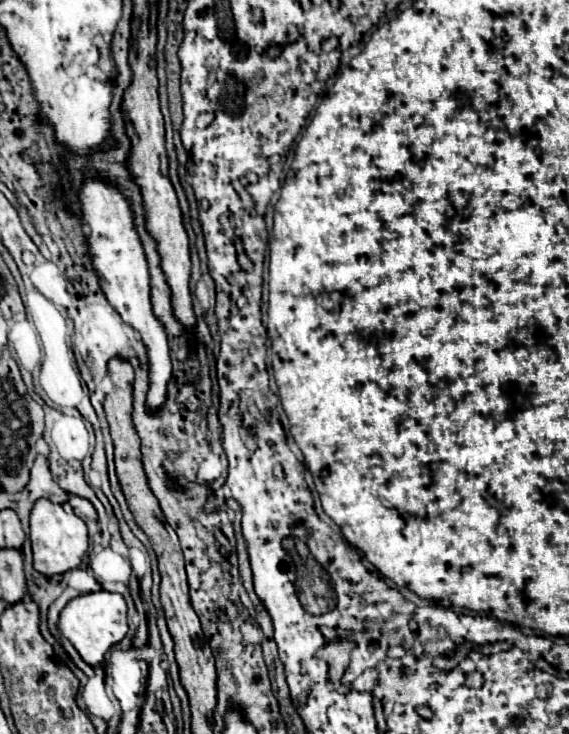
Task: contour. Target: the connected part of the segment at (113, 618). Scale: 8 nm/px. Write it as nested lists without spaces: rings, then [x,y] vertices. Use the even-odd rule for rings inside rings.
[[[107,590],[77,596],[63,608],[59,630],[67,640],[71,640],[71,644],[77,648],[77,652],[87,664],[97,666],[103,662],[107,650],[119,644],[129,632],[125,598],[121,594],[111,594]]]

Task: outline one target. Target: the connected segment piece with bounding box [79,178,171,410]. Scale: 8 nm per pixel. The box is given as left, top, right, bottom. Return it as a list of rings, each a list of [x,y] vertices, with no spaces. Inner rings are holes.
[[[101,178],[87,180],[79,192],[79,198],[83,204],[85,222],[91,226],[89,252],[93,258],[93,266],[101,278],[103,292],[105,292],[109,304],[121,314],[121,318],[127,324],[131,324],[141,334],[141,338],[147,346],[149,362],[151,362],[151,370],[149,370],[151,386],[147,392],[147,406],[151,410],[155,410],[167,398],[167,382],[171,378],[171,358],[169,358],[169,346],[167,346],[167,336],[165,336],[163,324],[157,320],[157,316],[153,314],[153,308],[151,308],[147,260],[145,260],[139,236],[133,230],[129,202],[119,190],[105,184]]]

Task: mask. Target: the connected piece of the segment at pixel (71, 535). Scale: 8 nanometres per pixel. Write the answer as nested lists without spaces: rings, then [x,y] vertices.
[[[41,498],[31,510],[31,546],[33,546],[33,556],[35,556],[33,566],[41,574],[45,576],[63,574],[81,564],[81,558],[85,556],[89,548],[87,526],[79,516],[75,516],[73,512],[67,512],[61,504],[53,504]]]

